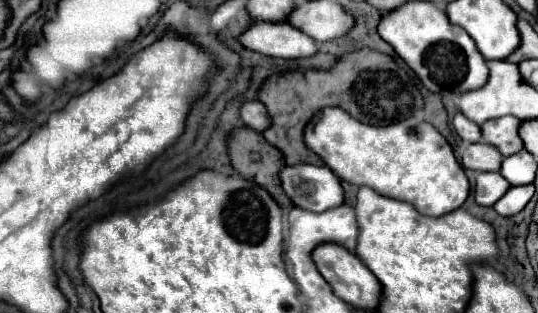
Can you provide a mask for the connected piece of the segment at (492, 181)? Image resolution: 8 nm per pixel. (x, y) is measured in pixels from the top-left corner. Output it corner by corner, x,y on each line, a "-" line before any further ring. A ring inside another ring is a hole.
483,172
477,176
477,186
475,186
475,200
493,200
493,202
479,202
481,206
493,206
503,192
507,192
509,184
503,180
499,172

